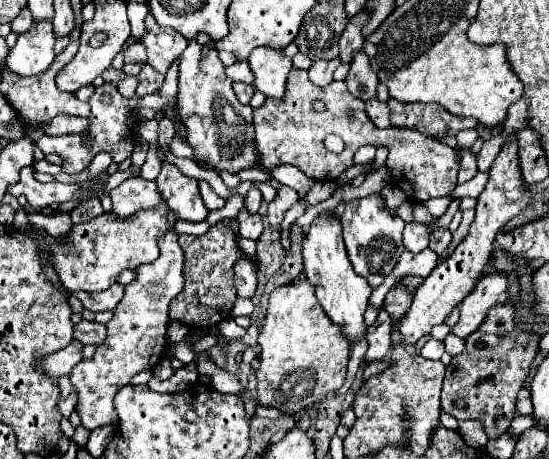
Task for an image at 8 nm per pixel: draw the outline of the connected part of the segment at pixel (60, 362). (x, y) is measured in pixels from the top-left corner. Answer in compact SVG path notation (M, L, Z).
M74 339L66 349L60 349L54 355L48 355L46 359L42 359L38 367L52 377L62 377L82 361L82 347L84 345Z

